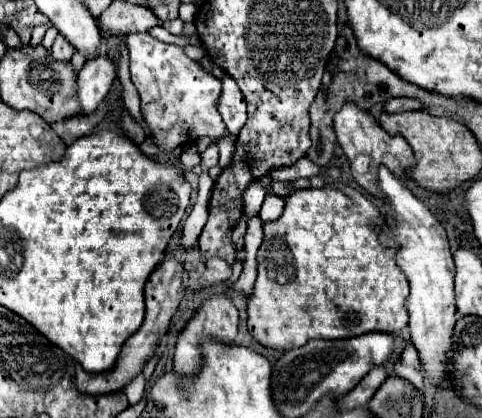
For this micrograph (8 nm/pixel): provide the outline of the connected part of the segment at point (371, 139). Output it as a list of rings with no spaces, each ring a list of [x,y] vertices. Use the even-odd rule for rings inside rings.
[[[346,103],[342,107],[342,111],[336,113],[336,117],[334,117],[334,129],[338,135],[338,143],[342,145],[346,157],[350,161],[352,177],[370,197],[376,197],[376,193],[380,193],[380,187],[376,185],[376,165],[384,165],[386,169],[390,169],[390,173],[394,173],[400,179],[408,177],[408,171],[414,165],[412,147],[406,143],[404,137],[400,137],[400,135],[390,137],[384,129],[380,129],[380,125],[374,121],[374,117],[370,113],[358,109],[354,103]]]

